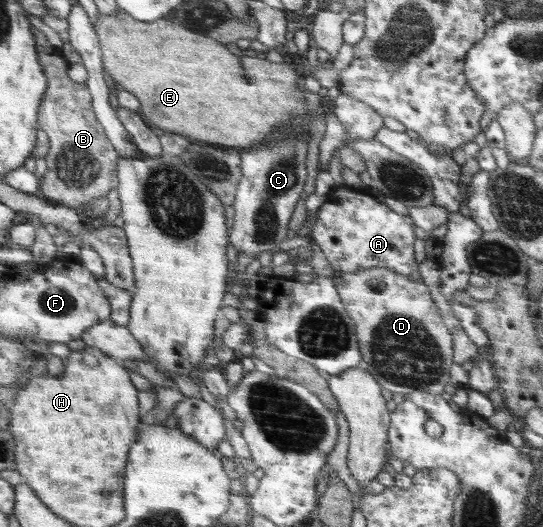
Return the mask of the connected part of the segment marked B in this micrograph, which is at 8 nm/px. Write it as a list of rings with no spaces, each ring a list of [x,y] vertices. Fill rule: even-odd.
[[[35,26],[33,32],[37,39],[38,55],[41,55],[41,64],[50,84],[40,111],[41,127],[52,143],[50,155],[46,157],[50,169],[42,178],[41,195],[53,203],[77,209],[82,219],[86,219],[88,216],[84,214],[84,205],[120,186],[120,181],[116,179],[116,161],[120,161],[120,157],[98,120],[89,84],[86,81],[75,82],[72,76],[69,77],[68,70],[73,65],[65,58],[64,50],[52,45]]]

